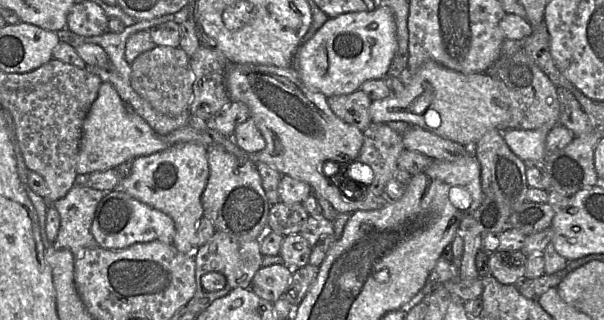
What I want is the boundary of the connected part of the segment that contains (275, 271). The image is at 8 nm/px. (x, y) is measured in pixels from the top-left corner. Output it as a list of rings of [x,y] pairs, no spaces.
[[[281,264],[261,267],[255,273],[250,288],[260,298],[274,303],[286,292],[293,270]]]

